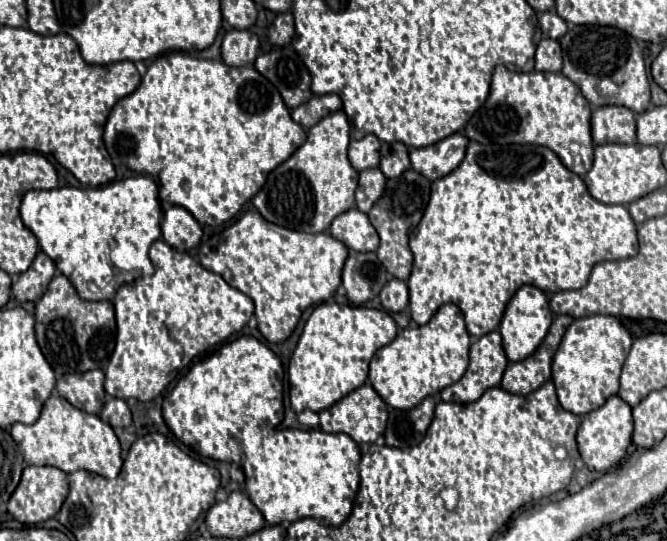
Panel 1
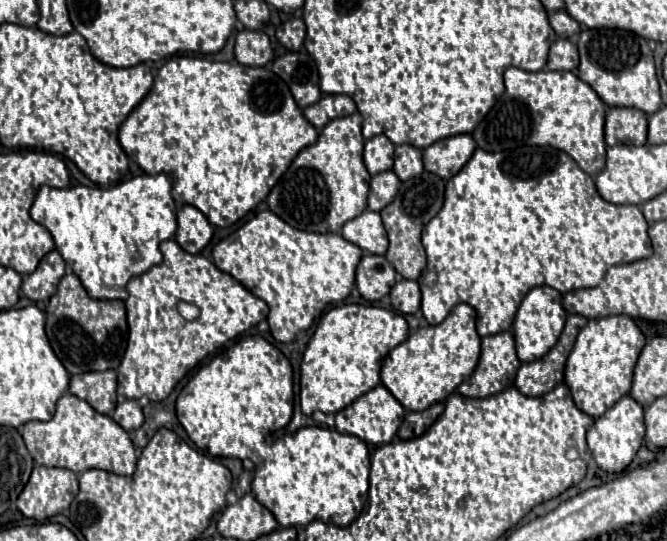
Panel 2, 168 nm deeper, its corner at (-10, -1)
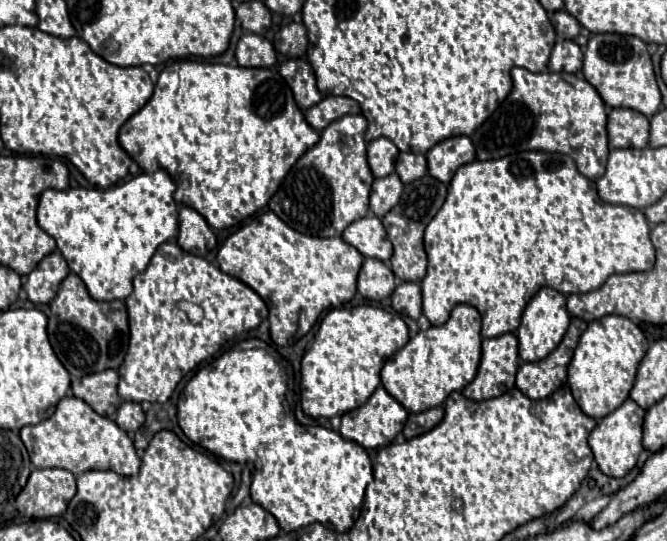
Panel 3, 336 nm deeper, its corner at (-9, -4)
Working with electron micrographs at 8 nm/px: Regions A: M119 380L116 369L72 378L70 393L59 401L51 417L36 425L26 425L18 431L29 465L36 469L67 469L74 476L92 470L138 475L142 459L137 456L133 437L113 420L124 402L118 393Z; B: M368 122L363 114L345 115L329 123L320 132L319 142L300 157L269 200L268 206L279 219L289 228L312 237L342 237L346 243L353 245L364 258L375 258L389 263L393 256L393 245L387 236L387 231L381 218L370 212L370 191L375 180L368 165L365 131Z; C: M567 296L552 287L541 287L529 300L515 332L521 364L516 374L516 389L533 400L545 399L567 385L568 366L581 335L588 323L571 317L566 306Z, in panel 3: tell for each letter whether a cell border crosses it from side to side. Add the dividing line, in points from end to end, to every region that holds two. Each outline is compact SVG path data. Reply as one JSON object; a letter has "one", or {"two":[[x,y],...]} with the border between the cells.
{"A":{"two":[[70,393],[84,400],[100,414],[112,419]]},"B":{"two":[[369,212],[361,218],[354,220],[342,232],[342,236]]},"C":{"two":[[571,317],[564,335],[546,356],[533,362],[521,362]]}}

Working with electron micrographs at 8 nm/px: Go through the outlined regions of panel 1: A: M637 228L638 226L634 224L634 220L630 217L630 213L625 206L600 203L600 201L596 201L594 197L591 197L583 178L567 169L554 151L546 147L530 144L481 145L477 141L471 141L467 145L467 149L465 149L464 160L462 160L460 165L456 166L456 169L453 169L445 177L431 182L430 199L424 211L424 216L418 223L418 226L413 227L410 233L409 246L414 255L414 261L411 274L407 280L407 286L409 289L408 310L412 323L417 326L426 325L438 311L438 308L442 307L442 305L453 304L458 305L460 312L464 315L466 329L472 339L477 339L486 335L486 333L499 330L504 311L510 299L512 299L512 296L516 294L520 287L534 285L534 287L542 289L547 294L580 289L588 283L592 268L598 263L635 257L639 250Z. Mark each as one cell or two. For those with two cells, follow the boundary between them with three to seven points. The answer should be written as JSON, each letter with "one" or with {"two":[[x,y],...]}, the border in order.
{"A":"one"}

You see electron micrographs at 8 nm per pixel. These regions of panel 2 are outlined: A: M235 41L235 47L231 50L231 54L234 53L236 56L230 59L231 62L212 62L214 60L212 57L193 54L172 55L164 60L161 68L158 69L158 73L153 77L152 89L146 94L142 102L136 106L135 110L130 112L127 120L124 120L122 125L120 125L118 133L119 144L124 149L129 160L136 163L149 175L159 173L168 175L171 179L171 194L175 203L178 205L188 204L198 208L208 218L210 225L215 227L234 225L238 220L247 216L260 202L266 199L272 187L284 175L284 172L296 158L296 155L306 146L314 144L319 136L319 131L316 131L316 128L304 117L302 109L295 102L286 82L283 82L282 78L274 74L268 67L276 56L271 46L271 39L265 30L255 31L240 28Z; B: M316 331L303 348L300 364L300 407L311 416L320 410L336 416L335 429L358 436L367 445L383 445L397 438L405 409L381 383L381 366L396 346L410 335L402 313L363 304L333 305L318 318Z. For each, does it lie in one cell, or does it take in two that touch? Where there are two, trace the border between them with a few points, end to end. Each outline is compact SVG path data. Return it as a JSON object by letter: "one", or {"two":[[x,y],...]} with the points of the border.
{"A":{"two":[[232,59],[244,65],[267,67]]},"B":{"two":[[380,383],[354,399],[335,414]]}}

